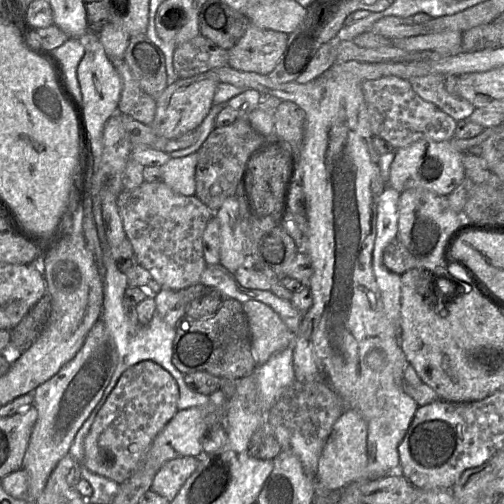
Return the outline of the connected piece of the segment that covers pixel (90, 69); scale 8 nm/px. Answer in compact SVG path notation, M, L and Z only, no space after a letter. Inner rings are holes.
M89 30L79 38L84 46L85 54L77 68L78 81L82 93L81 105L88 134L92 134L93 140L103 139L103 130L108 119L118 112L121 97L122 80L106 54L101 44L98 33Z

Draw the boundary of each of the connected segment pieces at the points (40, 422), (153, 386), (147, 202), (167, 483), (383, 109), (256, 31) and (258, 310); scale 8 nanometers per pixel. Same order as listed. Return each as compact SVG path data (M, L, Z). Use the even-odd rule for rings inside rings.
M100 318L88 333L82 348L78 351L75 357L66 363L56 375L39 385L33 391L33 405L38 411L38 418L32 430L23 462L23 468L28 474L27 499L31 502L35 503L41 496L51 473L59 461L69 453L77 432L101 400L116 365L117 352L115 343L110 335L107 325Z
M151 360L129 367L99 410L84 439L83 465L122 484L140 466L155 437L179 411L179 387L172 375Z
M144 181L133 190L124 190L117 198L117 206L138 264L148 270L163 289L180 291L200 284L201 275L208 265L204 256L203 233L215 211L212 211L196 196L178 194L161 181Z
M179 457L166 462L154 477L151 485L153 492L173 501L186 480L195 472L200 458Z
M395 76L368 79L362 82L362 92L372 134L388 141L394 149L407 147L419 140L442 142L455 137L457 121L422 99L408 80Z
M252 23L236 45L228 50L228 65L238 71L269 75L287 45L288 34Z
M254 300L242 304L252 334L252 353L257 366L293 345L295 333L270 306Z

